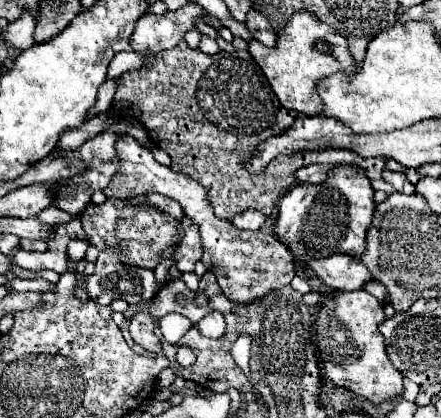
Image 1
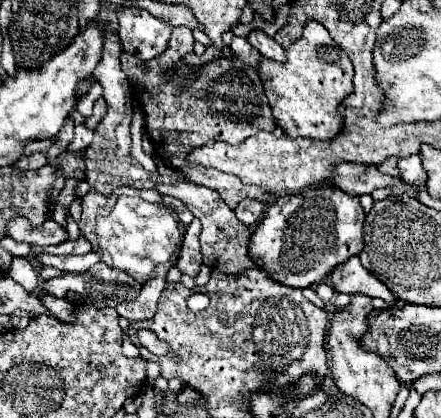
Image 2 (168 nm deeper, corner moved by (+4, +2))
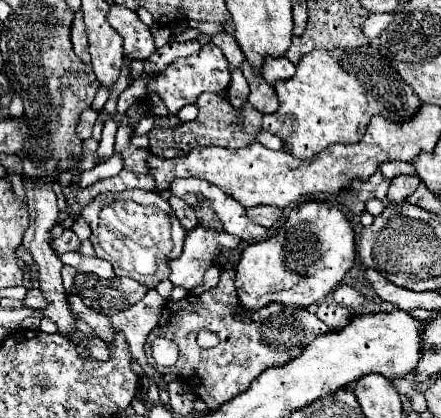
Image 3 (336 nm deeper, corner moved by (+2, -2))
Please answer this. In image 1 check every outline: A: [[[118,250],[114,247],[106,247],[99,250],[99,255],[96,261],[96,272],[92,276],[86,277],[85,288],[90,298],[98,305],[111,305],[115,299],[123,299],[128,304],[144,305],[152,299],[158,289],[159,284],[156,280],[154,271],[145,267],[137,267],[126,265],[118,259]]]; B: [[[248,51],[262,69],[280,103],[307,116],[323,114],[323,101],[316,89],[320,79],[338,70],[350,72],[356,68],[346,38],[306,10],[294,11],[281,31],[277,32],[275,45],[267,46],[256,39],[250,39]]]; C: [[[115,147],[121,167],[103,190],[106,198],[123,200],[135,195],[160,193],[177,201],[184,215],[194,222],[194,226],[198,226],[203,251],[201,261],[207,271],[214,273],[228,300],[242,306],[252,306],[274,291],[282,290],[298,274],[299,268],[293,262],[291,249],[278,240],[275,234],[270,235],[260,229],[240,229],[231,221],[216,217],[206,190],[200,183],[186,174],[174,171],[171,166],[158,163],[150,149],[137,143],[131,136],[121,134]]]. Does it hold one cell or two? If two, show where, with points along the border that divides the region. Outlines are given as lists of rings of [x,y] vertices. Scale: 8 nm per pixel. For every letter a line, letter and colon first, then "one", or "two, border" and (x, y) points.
A: one
B: one
C: one

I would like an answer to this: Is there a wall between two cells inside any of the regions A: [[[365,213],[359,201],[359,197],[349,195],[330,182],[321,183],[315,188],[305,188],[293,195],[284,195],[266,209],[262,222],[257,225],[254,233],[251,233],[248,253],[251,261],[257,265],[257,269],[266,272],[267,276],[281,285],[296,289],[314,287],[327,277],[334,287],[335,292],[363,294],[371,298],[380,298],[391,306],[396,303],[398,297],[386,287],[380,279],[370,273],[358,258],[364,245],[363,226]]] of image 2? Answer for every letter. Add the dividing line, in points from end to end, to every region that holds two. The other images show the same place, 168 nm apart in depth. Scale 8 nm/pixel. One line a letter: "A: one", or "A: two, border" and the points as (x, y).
A: two, border (356, 256), (351, 256), (342, 264), (339, 264), (329, 277)

